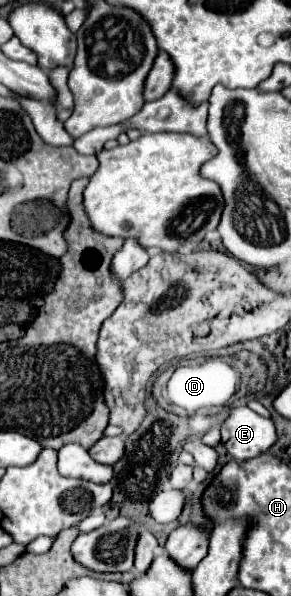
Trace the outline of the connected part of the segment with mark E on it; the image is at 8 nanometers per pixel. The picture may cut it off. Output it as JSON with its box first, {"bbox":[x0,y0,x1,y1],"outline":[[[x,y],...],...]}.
{"bbox":[222,406,274,462],"outline":[[[234,406],[222,424],[222,444],[238,462],[260,456],[274,442],[274,422],[252,412],[248,406]]]}

